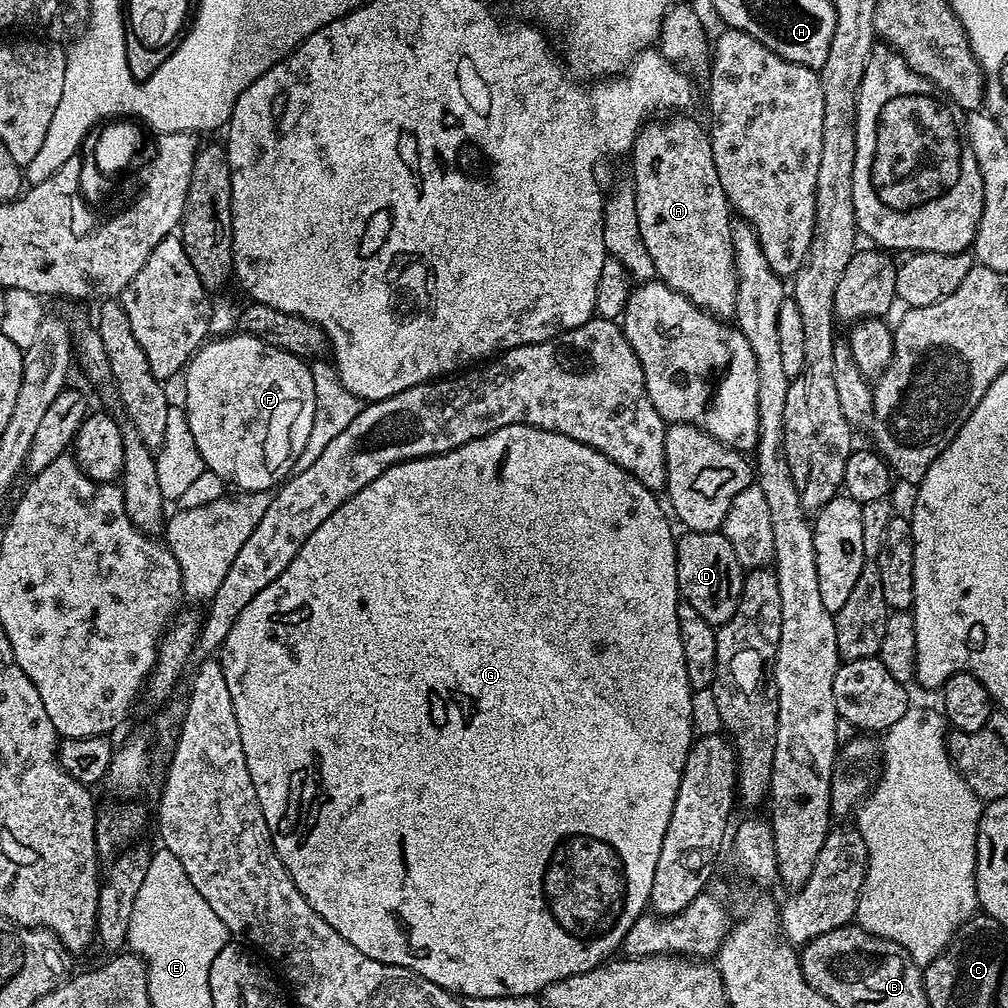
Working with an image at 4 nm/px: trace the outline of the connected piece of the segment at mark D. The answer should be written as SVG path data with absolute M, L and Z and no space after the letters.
M723 531L689 532L676 540L676 581L680 595L706 622L714 626L725 624L738 610L740 596L744 592L746 569L738 562L734 546L725 538Z

